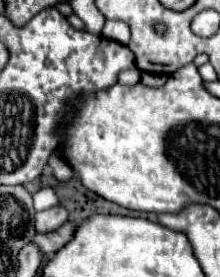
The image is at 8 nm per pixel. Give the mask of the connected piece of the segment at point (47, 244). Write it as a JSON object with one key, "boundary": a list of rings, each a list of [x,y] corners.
{"boundary":[[[67,222],[63,224],[63,228],[55,230],[55,232],[47,232],[47,234],[37,234],[33,238],[35,244],[39,244],[41,252],[45,256],[53,256],[57,250],[61,250],[71,238],[73,238],[73,232],[77,228],[77,222]]]}

